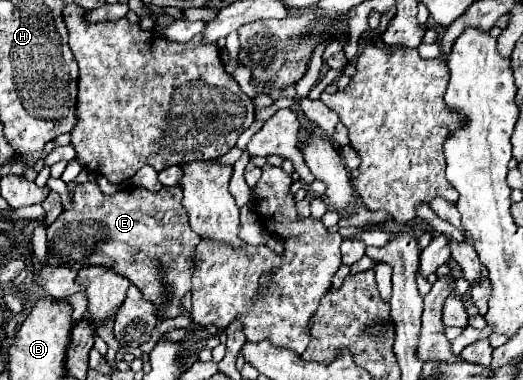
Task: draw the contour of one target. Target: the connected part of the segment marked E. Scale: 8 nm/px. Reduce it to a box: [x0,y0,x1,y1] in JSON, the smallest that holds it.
[46,183,200,319]

